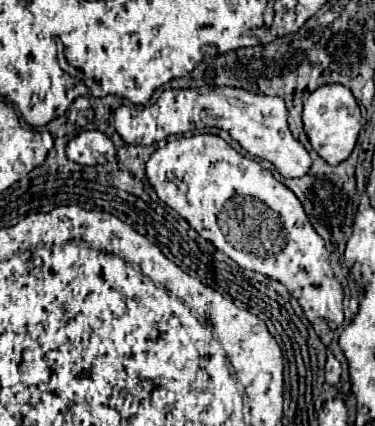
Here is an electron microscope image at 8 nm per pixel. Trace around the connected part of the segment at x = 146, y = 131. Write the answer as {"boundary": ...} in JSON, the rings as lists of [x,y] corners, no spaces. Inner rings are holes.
{"boundary":[[[203,86],[199,90],[195,88],[169,88],[165,90],[159,100],[151,106],[121,106],[115,110],[115,130],[121,134],[121,138],[129,144],[141,144],[141,146],[147,146],[147,144],[153,144],[153,142],[159,142],[159,140],[165,140],[167,136],[171,134],[185,134],[185,132],[191,132],[195,128],[223,128],[225,132],[231,134],[233,140],[237,140],[249,154],[257,156],[257,158],[263,158],[263,160],[269,160],[271,164],[275,164],[275,168],[281,172],[281,176],[285,178],[299,178],[299,176],[305,176],[309,172],[309,166],[311,166],[311,156],[309,152],[303,148],[301,142],[297,142],[289,128],[287,128],[287,108],[285,108],[285,102],[283,98],[279,96],[263,96],[263,94],[253,94],[253,92],[247,92],[243,88],[233,88],[233,86]]]}

